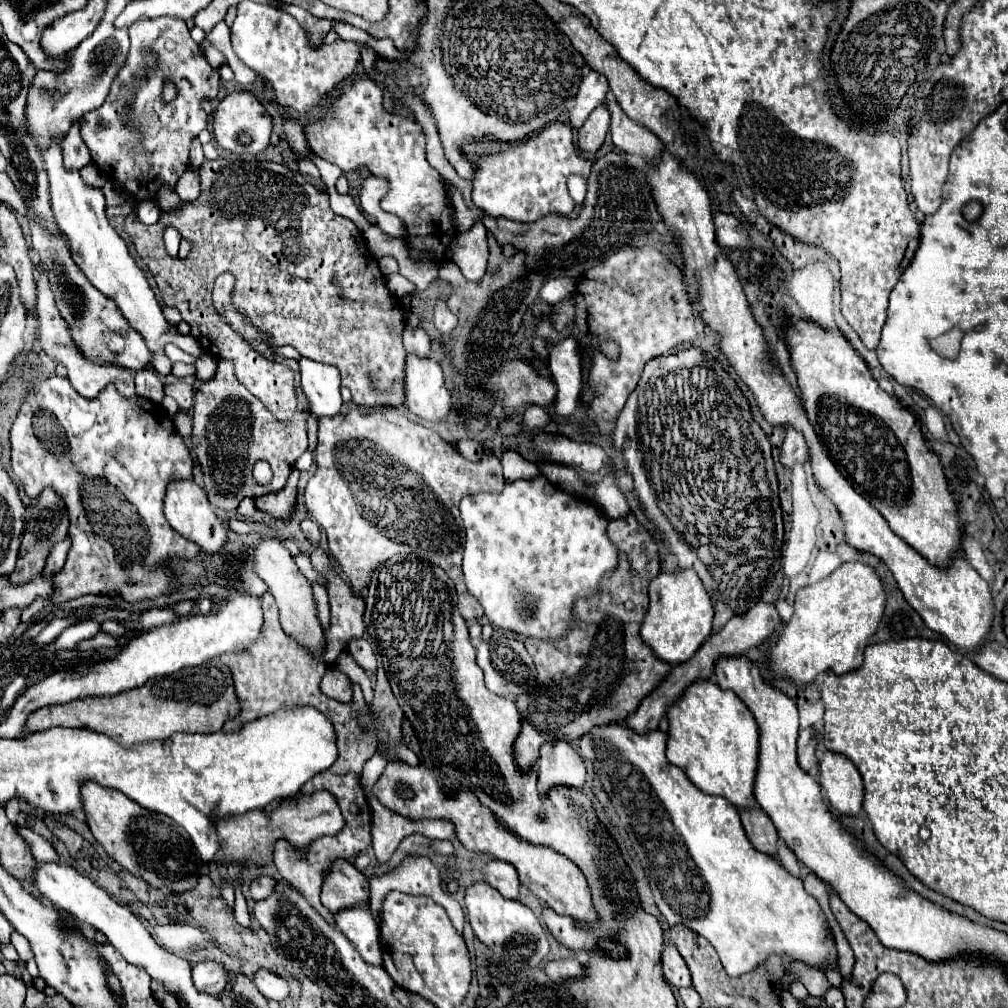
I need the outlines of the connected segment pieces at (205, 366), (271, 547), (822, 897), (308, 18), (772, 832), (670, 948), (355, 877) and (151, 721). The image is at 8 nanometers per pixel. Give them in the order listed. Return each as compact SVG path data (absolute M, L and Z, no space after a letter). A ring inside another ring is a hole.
M203 352L203 354L195 360L195 378L197 378L199 382L211 380L213 374L215 374L215 370L217 370L217 360L215 360L211 354Z
M261 538L257 542L257 546L253 546L253 564L255 564L255 572L267 584L269 592L273 594L273 598L277 602L279 622L281 622L283 630L287 634L295 636L313 654L319 654L321 646L325 646L325 640L323 640L323 628L321 628L321 624L317 620L311 586L309 586L309 580L297 570L289 550L279 540Z
M809 872L807 876L805 876L805 880L803 880L803 884L805 884L805 890L819 902L819 906L821 906L821 910L823 910L823 914L827 916L827 920L831 920L833 918L833 914L831 914L831 910L829 910L829 898L827 898L827 884L821 880L821 878L817 878L813 872Z
M281 4L281 8L285 12L289 12L293 18L297 18L297 22L307 30L307 36L313 44L319 44L323 34L331 30L331 22L329 20L321 20L321 18L313 18L307 10L301 10L299 6L289 6L289 4Z
M741 810L741 822L743 828L747 832L749 842L753 844L755 850L769 854L769 856L777 856L777 828L771 822L771 818L761 812L761 810Z
M669 942L663 946L661 966L663 966L663 976L665 976L667 984L671 984L675 988L691 986L691 974L689 974L687 964L681 958L681 954L677 952L677 948L673 944L669 944Z
M337 860L325 872L325 882L321 890L321 904L329 908L331 914L347 906L357 906L369 900L369 882L351 862Z
M213 658L201 666L179 670L177 674L153 678L137 690L125 690L125 694L115 694L109 698L81 698L81 702L45 706L35 710L35 714L27 718L25 726L27 732L39 732L53 726L89 728L109 734L109 738L123 746L133 746L145 740L169 738L175 732L219 732L223 722L235 716L237 710L239 704L235 698L231 672L219 658Z

